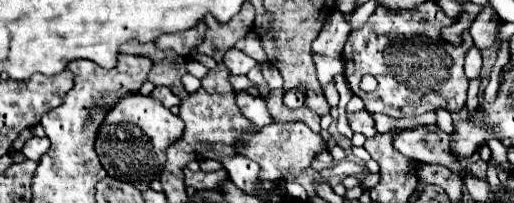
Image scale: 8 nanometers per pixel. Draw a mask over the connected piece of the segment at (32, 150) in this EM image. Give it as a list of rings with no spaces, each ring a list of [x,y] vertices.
[[[31,138],[25,142],[25,148],[23,148],[23,154],[29,158],[29,160],[39,160],[45,152],[49,150],[49,140],[47,138]]]

